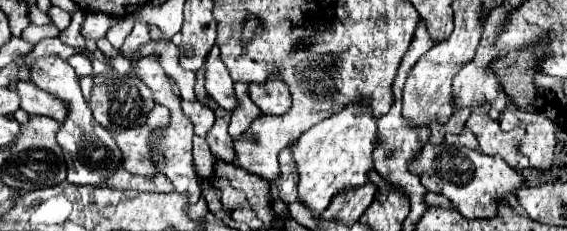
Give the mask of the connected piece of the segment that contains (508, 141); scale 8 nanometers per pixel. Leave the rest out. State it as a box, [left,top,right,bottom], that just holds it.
[467,105,529,171]

